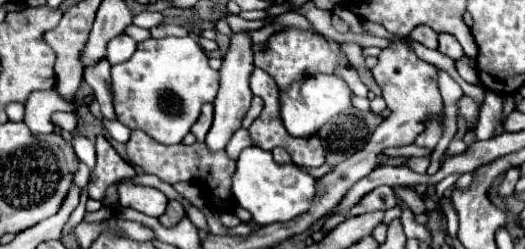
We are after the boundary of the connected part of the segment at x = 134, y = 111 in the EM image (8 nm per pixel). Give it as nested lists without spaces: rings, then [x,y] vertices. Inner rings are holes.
[[[166,37],[138,43],[134,55],[112,67],[116,117],[130,129],[142,129],[158,143],[180,143],[196,123],[204,103],[212,103],[218,91],[218,71],[210,69],[208,57],[196,37]]]

